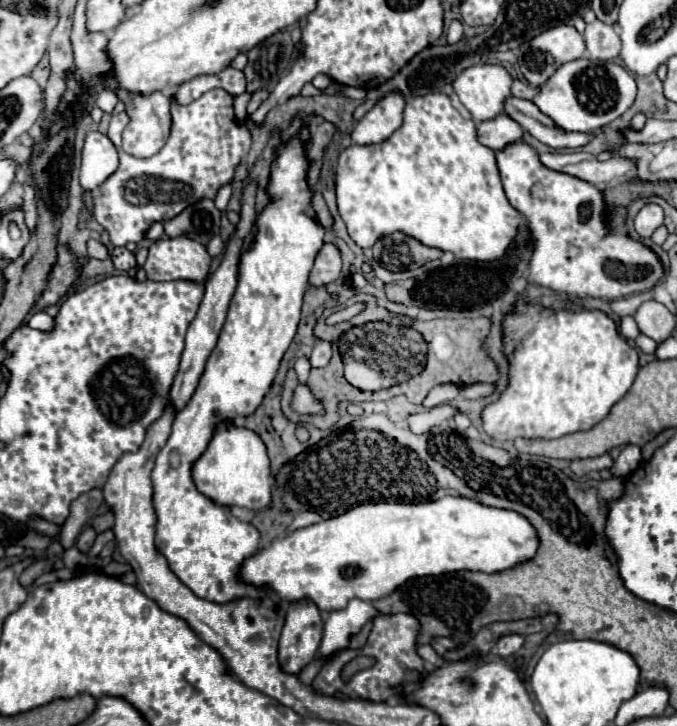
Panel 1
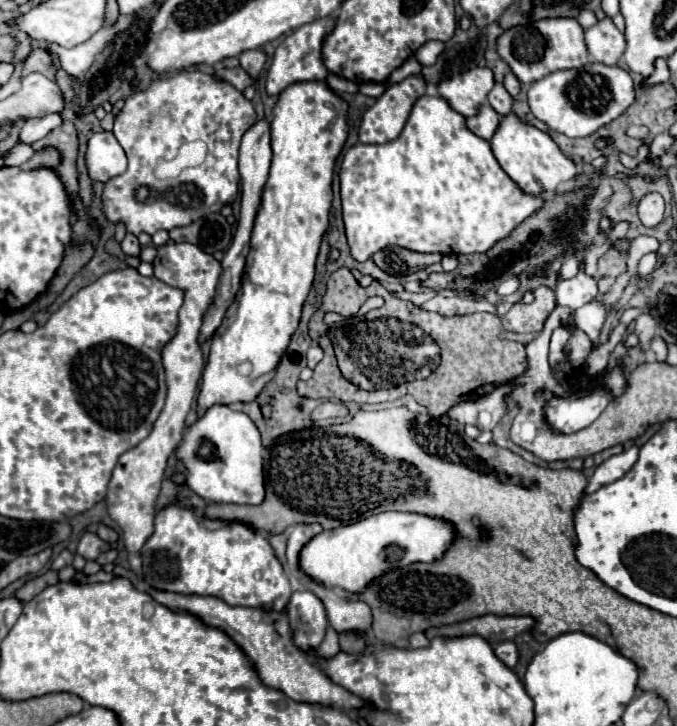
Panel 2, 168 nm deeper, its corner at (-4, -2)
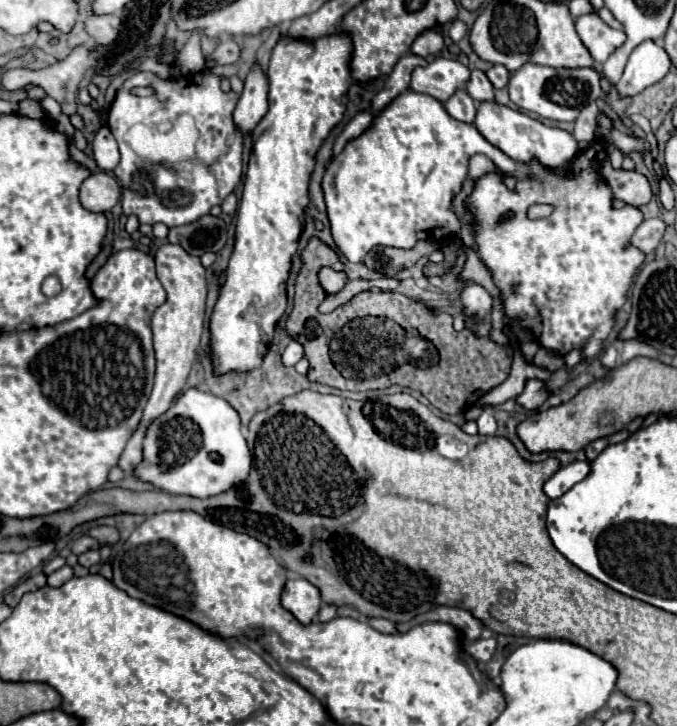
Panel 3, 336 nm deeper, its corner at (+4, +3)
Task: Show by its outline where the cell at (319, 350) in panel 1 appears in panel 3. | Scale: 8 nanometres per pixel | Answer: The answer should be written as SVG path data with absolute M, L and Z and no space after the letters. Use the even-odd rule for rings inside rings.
M293 339L293 341L287 345L287 349L283 351L283 363L285 363L285 365L295 365L301 357L303 357L303 345L301 345L297 339Z

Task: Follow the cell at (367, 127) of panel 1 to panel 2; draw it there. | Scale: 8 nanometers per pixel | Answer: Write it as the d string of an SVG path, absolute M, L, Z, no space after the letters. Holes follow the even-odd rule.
M409 76L403 82L389 86L387 92L377 98L377 102L363 114L359 142L385 144L401 134L415 100L423 96L427 88L423 76L417 76Z

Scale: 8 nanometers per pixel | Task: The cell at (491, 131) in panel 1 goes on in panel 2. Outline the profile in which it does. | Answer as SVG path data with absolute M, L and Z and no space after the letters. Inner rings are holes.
M481 104L481 108L477 110L475 116L465 118L465 124L467 124L467 128L473 134L477 134L477 136L481 136L485 140L491 140L493 132L499 126L499 116L497 116L497 112L489 104Z

